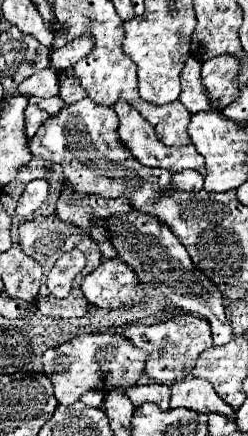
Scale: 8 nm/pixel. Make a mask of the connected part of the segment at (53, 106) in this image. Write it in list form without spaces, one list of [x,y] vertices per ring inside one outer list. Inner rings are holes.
[[[29,97],[31,103],[39,105],[39,109],[47,111],[49,115],[57,115],[61,111],[61,107],[65,105],[65,101],[61,97],[49,97],[49,99],[39,99],[39,97]]]

